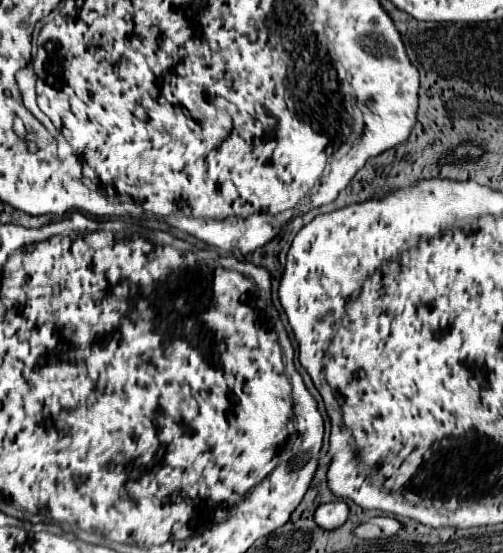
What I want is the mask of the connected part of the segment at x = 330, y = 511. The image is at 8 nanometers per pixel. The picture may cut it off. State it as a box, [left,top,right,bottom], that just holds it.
[315,501,349,529]

